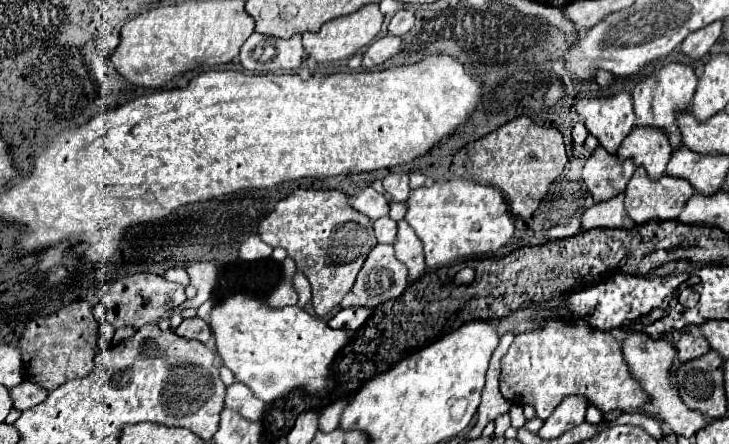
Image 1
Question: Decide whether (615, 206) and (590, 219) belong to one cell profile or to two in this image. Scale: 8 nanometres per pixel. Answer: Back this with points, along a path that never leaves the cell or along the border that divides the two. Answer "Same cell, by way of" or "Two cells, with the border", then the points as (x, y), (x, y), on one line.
Same cell, by way of (604, 220)

